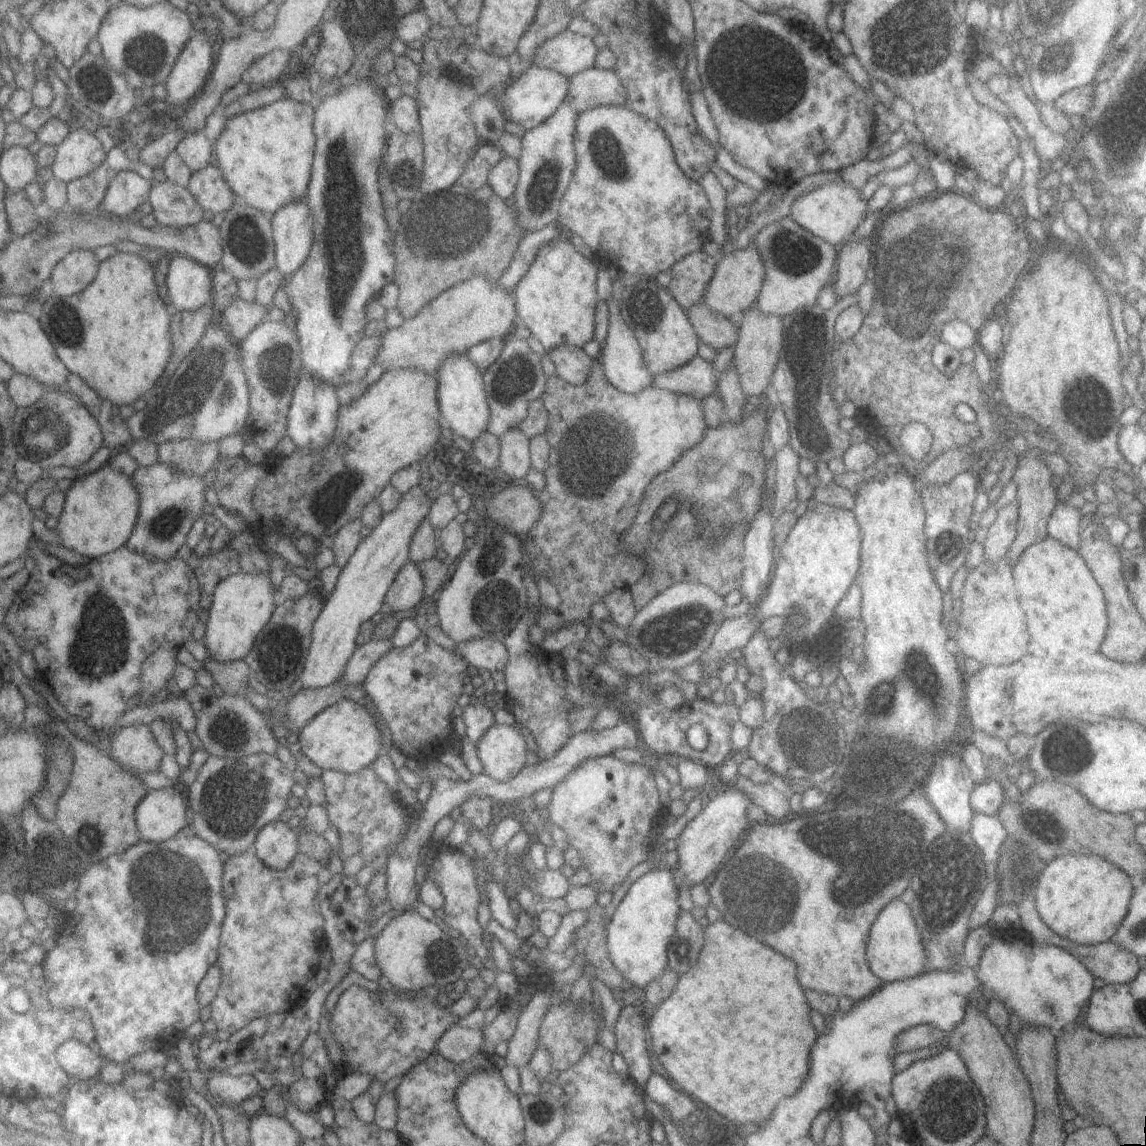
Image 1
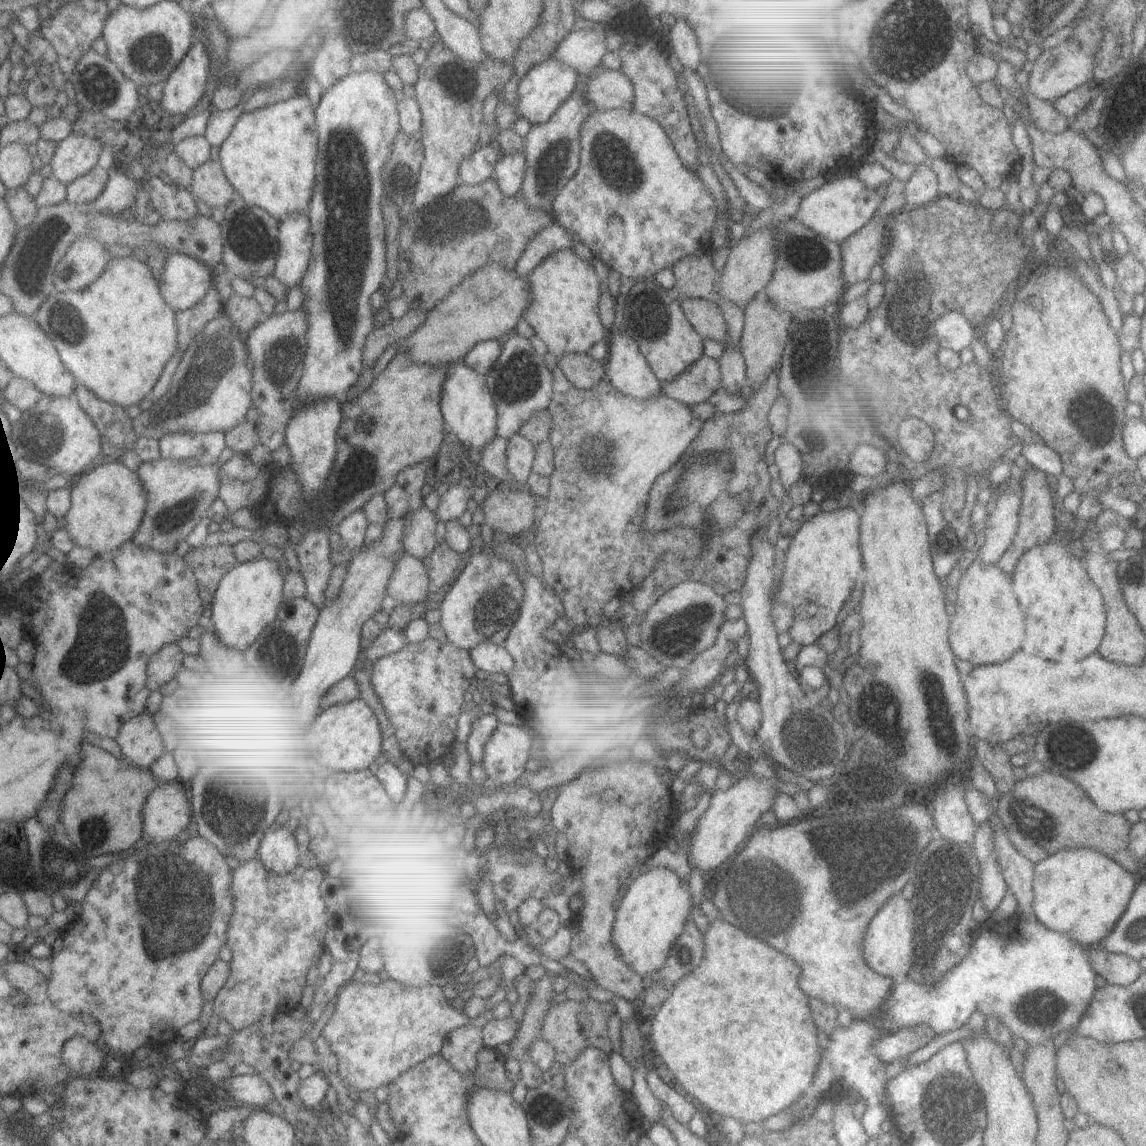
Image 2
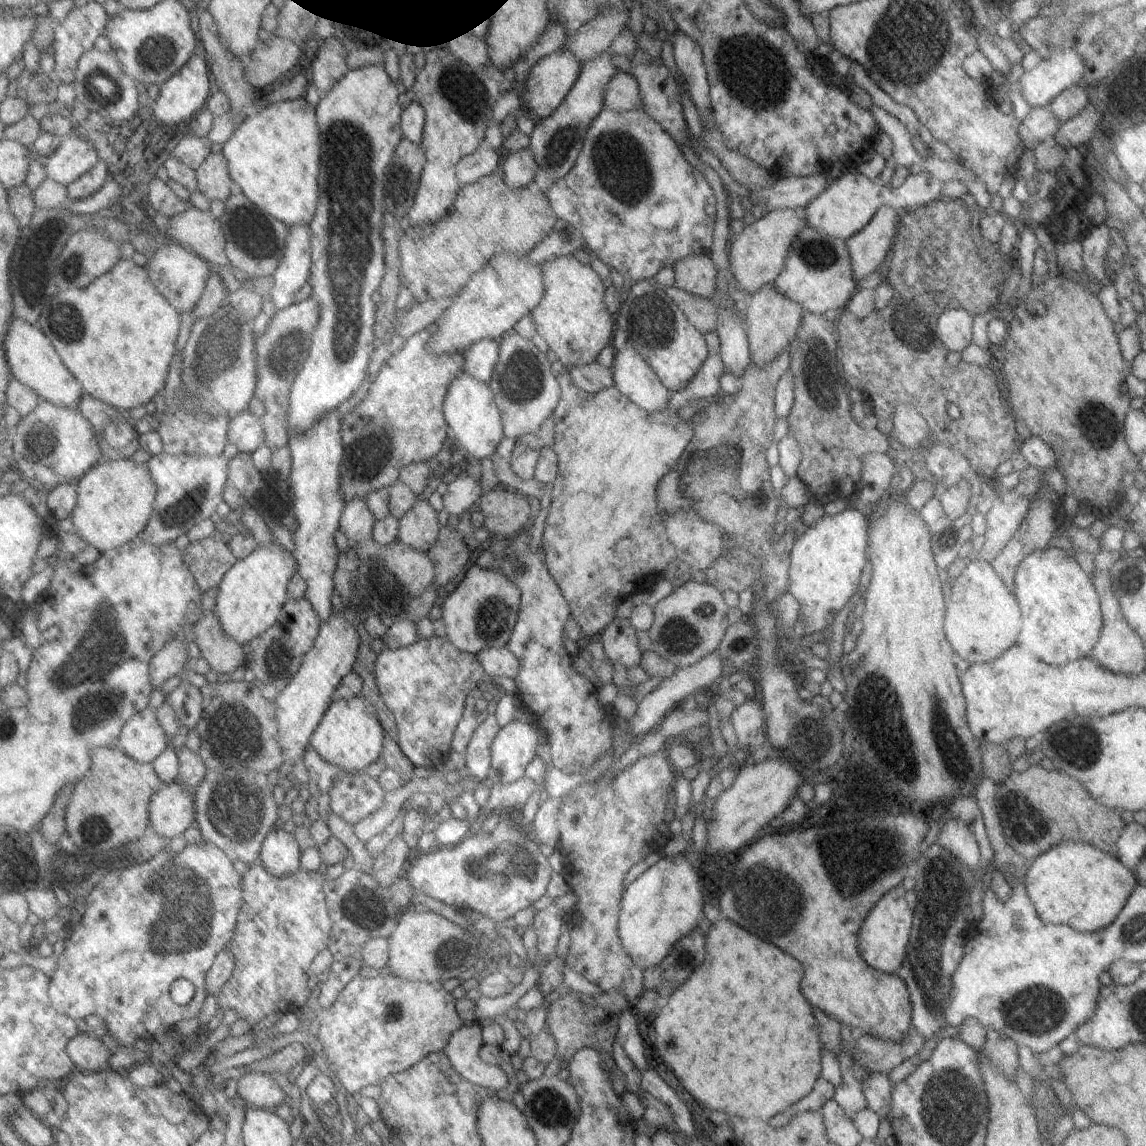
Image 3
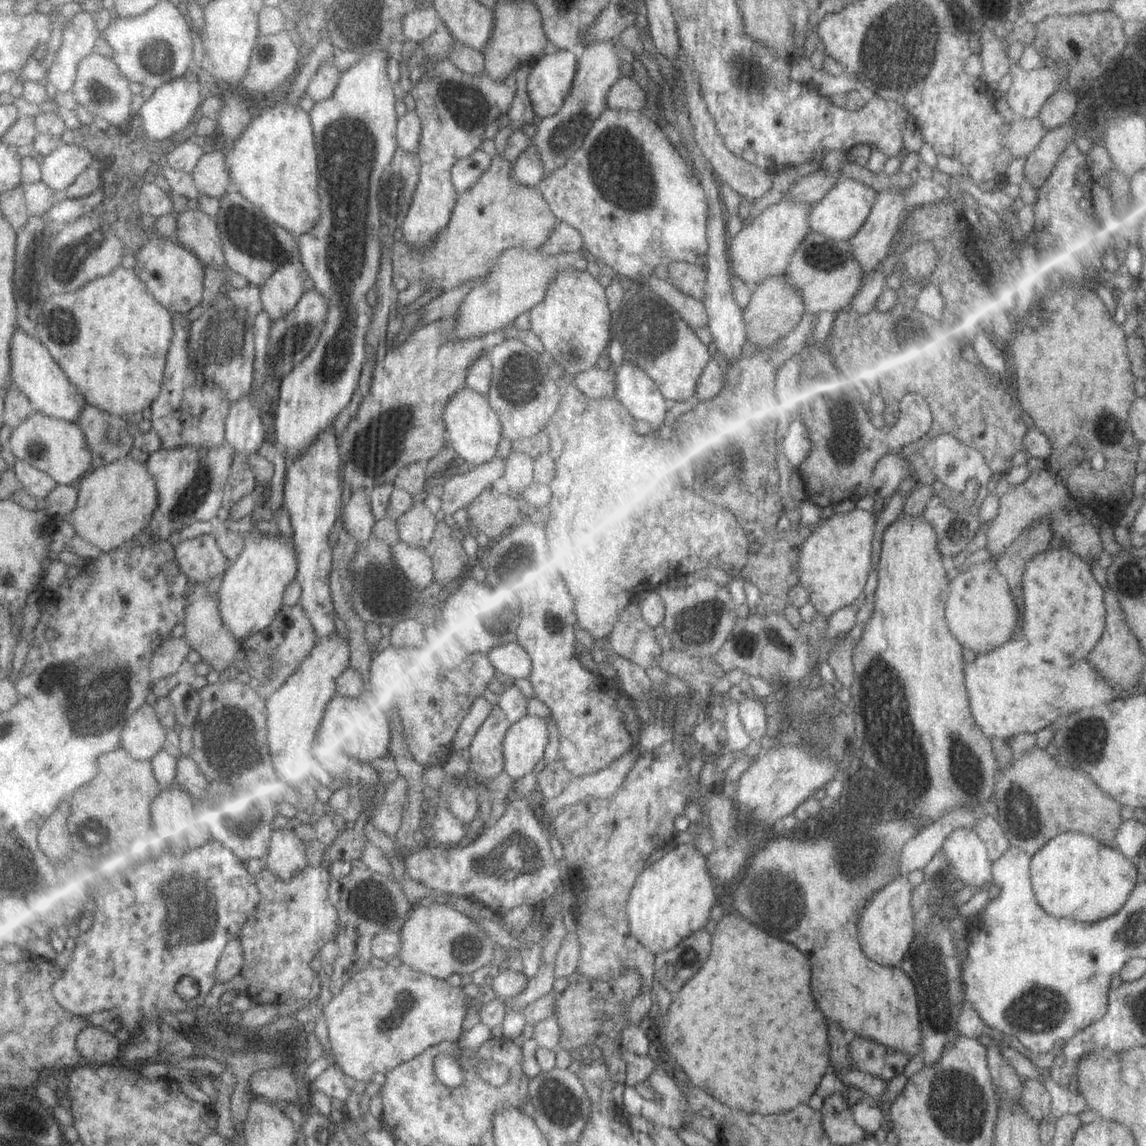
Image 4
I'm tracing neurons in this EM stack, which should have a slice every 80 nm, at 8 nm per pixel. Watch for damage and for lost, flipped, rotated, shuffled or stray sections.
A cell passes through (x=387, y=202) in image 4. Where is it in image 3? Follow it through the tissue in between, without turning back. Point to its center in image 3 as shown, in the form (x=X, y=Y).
(x=401, y=180)

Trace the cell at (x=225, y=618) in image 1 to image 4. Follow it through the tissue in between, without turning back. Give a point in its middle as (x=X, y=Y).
(x=252, y=595)

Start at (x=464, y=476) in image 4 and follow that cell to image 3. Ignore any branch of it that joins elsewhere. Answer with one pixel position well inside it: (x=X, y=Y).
(x=463, y=492)

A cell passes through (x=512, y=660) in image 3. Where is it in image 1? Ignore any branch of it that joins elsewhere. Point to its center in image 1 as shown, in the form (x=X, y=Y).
(x=485, y=655)

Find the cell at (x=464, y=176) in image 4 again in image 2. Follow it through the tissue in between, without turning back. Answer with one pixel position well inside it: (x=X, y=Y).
(x=477, y=167)

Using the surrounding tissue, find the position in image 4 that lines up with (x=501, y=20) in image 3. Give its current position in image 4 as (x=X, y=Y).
(x=496, y=23)

